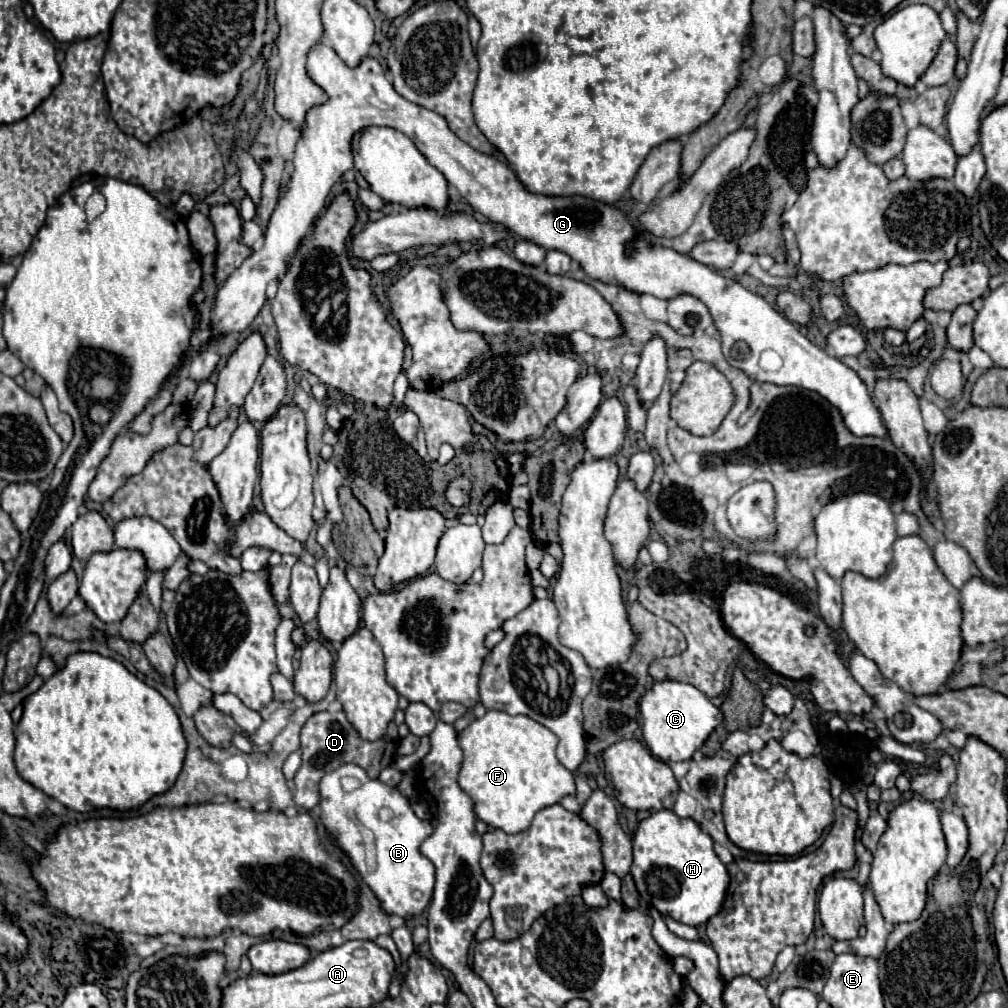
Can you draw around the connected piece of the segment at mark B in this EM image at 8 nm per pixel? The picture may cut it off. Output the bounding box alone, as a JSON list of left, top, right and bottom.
[320,764,436,918]

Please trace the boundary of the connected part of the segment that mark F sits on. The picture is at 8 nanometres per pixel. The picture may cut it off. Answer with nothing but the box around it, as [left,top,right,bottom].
[458,710,576,834]

